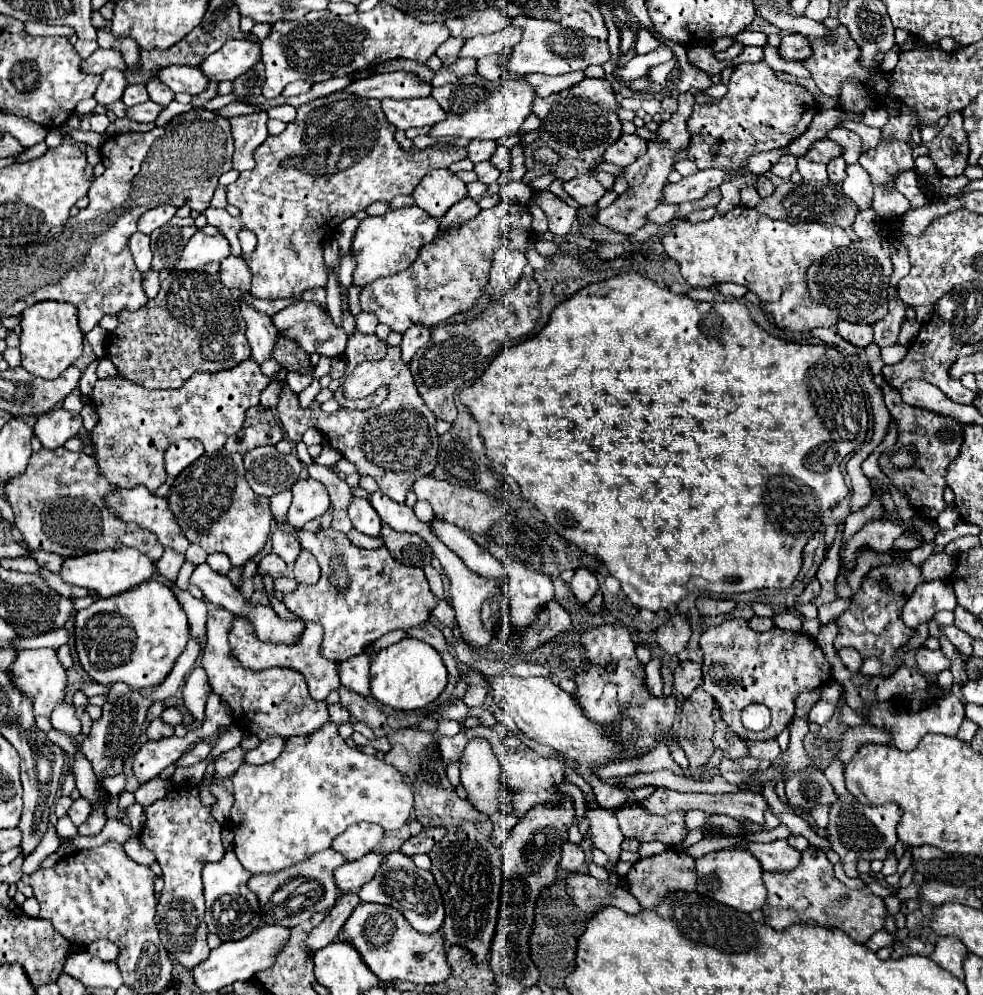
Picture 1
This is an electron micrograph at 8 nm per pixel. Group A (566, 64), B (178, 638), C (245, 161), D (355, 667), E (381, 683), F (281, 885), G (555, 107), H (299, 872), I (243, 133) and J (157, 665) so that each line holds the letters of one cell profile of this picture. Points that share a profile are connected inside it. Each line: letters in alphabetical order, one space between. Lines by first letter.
A
B J
C I
D
E
F H
G

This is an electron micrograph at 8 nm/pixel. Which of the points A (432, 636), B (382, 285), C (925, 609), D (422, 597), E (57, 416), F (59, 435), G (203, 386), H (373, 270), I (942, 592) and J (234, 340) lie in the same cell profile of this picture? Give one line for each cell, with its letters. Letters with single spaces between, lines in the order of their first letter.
A
B
C I
D
E F
G
H
J

